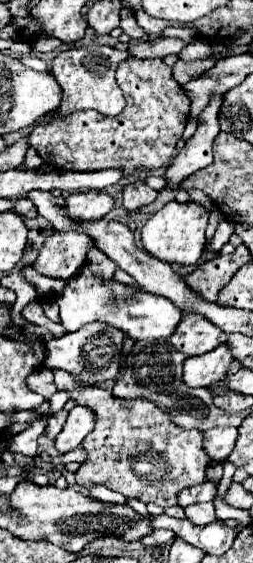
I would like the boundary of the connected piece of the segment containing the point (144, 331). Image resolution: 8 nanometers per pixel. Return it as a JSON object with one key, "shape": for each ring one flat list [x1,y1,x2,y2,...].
{"shape":[[83,267,73,279,67,281,65,291,57,297,59,317,65,331,77,331,93,319,101,319,117,329,121,329,131,339,167,339,177,329,183,313,179,307,145,291,131,291,129,285,117,281,101,281,87,267]]}

